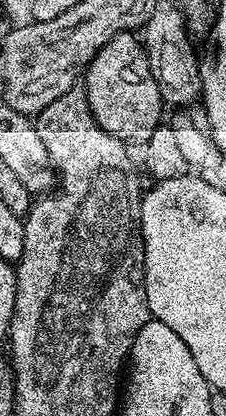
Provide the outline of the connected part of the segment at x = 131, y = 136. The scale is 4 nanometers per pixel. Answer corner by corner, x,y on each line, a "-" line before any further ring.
121,32
111,41
107,41
84,68
83,79
84,75
85,96
91,105
95,121
122,143
144,145
151,133
155,133
155,129
162,126
163,104
159,85
151,73
145,44
134,32

